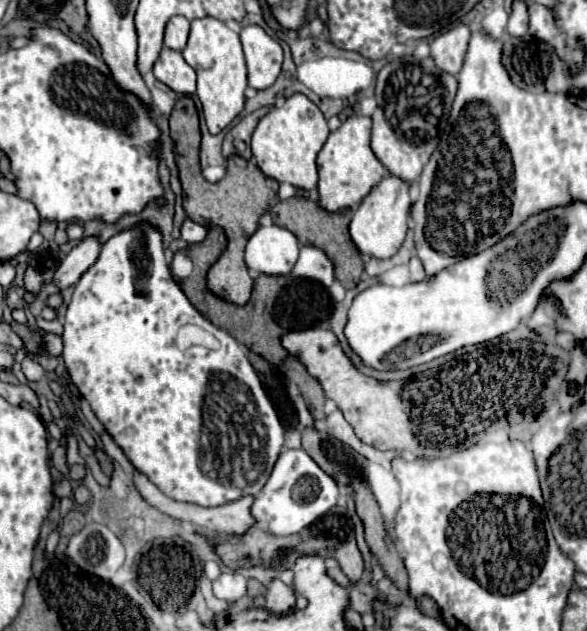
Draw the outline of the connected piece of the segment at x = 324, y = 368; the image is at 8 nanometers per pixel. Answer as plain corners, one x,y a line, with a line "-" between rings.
329,329
285,333
281,345
321,383
325,397
337,403
363,443
379,451
411,451
417,457
447,457
469,447
475,435
495,423
509,427
533,421
541,413
541,395
547,381
557,369
569,367
569,353
553,343
495,341
435,369
427,369
417,377
405,379
407,383
375,381
353,367

